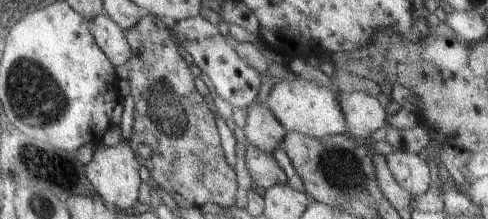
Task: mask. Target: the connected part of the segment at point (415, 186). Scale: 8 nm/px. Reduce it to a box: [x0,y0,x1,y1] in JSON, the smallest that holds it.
[384,151,429,197]

